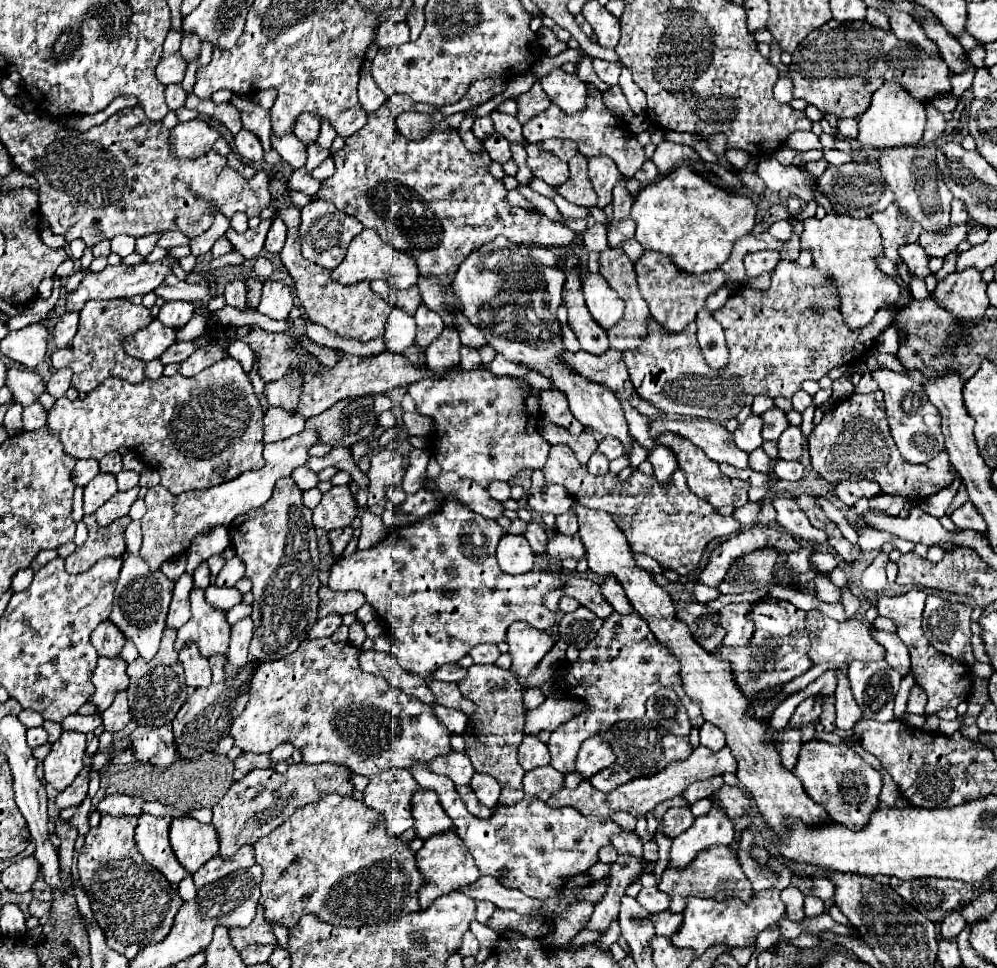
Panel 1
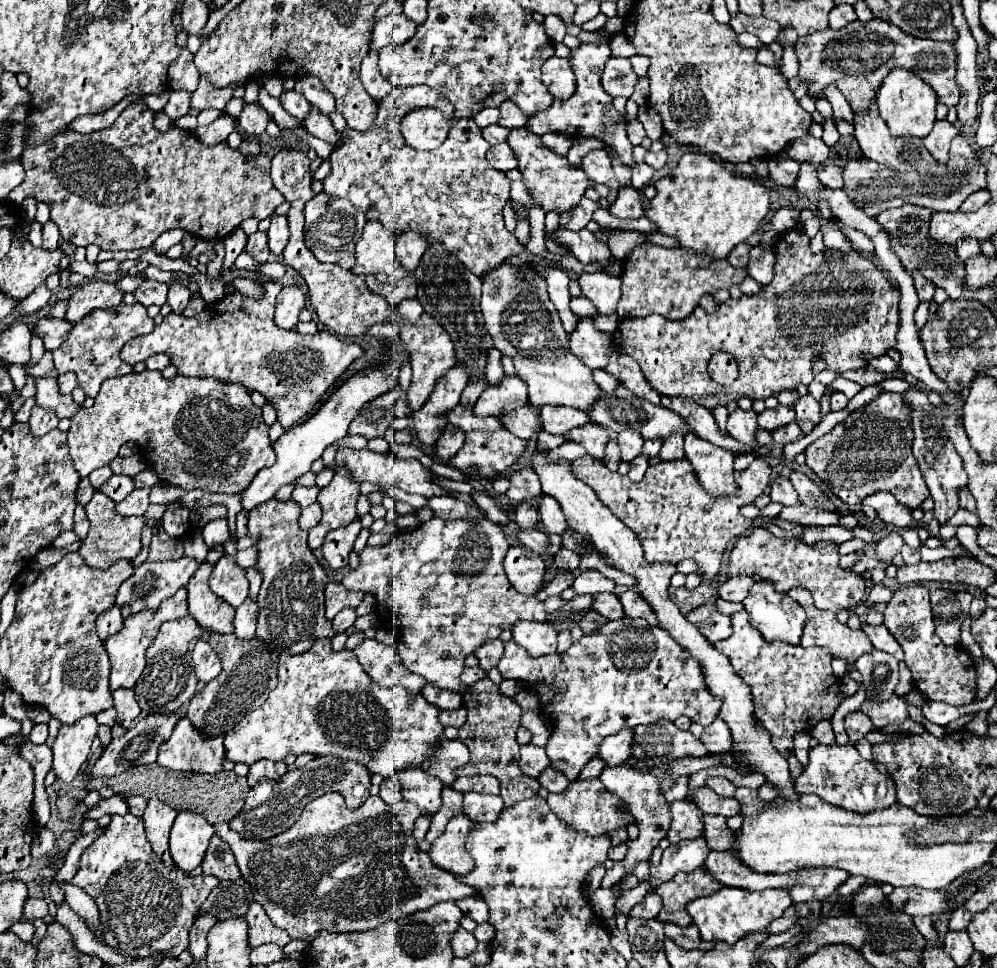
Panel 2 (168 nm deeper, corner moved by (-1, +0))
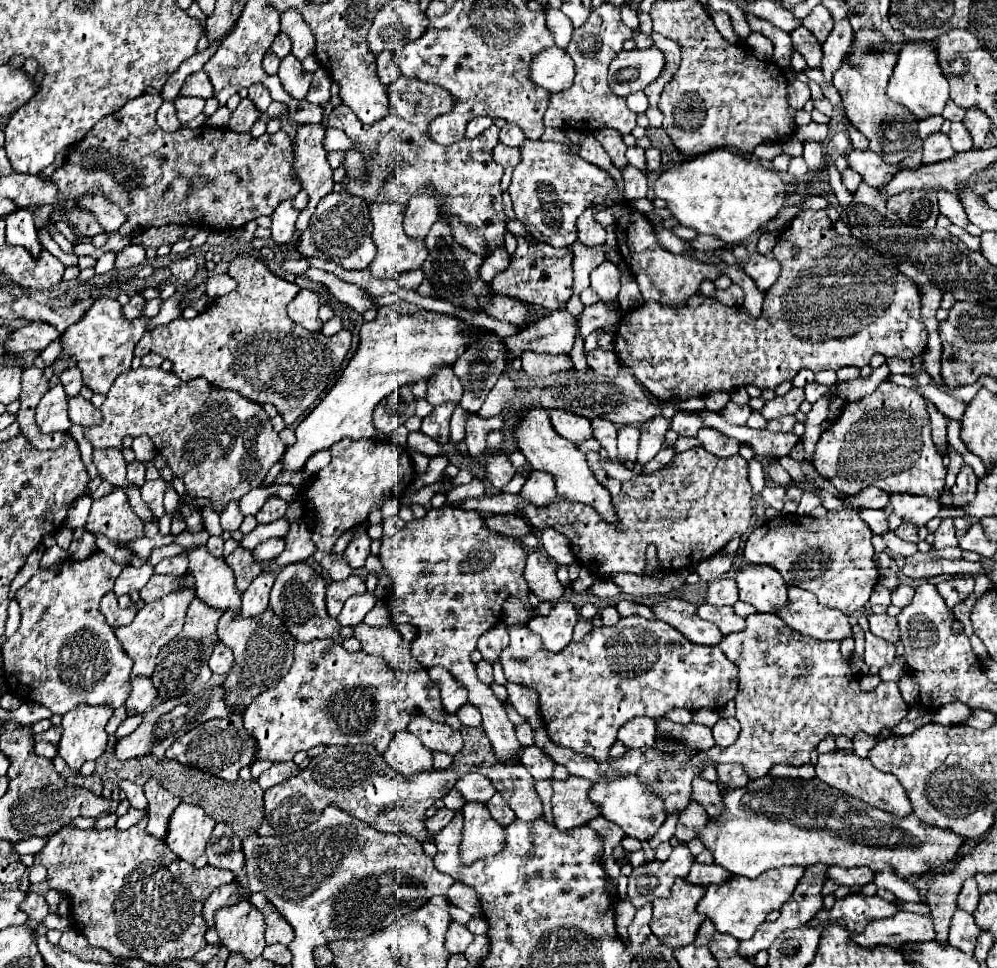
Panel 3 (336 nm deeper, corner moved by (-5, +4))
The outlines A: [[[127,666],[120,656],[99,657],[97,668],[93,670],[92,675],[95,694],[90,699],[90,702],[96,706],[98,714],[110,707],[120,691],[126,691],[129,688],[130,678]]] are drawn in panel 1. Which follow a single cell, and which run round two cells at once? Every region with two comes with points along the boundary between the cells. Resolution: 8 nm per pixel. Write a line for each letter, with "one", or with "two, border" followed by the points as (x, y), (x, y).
A: one

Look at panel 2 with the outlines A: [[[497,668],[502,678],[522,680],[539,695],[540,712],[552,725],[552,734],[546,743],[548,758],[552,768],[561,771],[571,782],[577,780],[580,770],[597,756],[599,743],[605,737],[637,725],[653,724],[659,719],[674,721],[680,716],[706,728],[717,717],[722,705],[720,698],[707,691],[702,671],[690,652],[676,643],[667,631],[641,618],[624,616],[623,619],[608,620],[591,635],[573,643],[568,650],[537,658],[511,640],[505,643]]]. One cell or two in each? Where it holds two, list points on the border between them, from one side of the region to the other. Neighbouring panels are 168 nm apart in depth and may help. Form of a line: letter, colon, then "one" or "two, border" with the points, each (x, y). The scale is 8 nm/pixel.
A: one

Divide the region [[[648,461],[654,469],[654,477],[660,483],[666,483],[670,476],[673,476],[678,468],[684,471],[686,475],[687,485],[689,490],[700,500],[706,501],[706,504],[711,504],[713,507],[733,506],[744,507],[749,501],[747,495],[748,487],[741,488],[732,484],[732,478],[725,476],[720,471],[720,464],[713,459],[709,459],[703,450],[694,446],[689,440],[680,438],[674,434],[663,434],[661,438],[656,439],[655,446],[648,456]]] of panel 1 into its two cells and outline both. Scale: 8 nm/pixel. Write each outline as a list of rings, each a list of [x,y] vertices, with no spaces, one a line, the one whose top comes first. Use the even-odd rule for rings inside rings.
[[[663,434],[661,438],[657,438],[656,442],[668,446],[673,450],[678,462],[678,468],[684,471],[686,475],[687,485],[689,490],[700,500],[706,501],[706,504],[711,504],[713,507],[733,506],[744,507],[749,501],[749,495],[747,495],[748,487],[741,488],[732,484],[732,478],[725,476],[720,471],[720,464],[713,459],[709,459],[703,450],[694,446],[689,440],[680,438],[674,434]]]
[[[658,442],[653,446],[648,456],[648,461],[654,469],[654,477],[663,484],[666,483],[670,479],[670,476],[673,476],[673,472],[678,469],[677,458],[673,450]]]

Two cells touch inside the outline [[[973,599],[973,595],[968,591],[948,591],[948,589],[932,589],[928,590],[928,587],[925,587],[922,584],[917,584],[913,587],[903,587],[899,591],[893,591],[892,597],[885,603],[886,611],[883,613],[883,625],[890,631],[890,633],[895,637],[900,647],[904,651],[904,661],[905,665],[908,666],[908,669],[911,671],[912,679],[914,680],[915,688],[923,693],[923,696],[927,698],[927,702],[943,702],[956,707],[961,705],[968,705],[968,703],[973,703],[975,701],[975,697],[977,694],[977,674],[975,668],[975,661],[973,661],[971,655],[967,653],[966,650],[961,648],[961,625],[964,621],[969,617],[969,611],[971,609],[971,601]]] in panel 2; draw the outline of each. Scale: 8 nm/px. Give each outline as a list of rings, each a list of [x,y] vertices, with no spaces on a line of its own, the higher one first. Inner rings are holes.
[[[922,584],[903,587],[899,591],[893,591],[892,597],[885,604],[886,611],[883,613],[883,625],[902,647],[904,651],[903,660],[912,673],[914,686],[923,693],[923,696],[927,698],[927,702],[943,702],[956,707],[973,703],[978,690],[975,661],[963,648],[946,647],[936,635],[928,587]]]
[[[930,590],[935,633],[946,647],[961,648],[961,625],[969,617],[972,599],[968,590]]]

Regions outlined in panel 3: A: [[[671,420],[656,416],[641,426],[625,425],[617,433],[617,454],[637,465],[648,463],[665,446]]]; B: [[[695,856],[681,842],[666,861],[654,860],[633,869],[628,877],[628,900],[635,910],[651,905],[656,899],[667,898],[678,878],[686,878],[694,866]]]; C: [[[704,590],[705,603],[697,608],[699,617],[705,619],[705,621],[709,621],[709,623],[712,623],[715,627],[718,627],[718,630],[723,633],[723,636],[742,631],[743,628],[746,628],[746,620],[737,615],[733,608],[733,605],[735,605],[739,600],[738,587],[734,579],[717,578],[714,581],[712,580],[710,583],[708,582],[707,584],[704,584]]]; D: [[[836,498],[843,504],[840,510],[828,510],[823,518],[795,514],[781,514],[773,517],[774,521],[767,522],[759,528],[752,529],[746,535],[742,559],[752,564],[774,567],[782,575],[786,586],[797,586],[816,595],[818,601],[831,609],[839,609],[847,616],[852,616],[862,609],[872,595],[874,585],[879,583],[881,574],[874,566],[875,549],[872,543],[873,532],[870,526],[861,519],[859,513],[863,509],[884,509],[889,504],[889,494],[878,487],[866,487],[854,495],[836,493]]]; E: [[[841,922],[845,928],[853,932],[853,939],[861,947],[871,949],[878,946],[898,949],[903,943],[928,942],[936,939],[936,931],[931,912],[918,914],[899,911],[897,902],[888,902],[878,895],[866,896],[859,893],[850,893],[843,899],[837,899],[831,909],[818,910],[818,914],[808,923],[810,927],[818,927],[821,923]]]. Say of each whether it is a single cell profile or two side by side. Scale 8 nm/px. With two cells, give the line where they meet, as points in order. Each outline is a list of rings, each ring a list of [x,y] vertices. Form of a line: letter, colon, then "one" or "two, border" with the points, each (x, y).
A: two, border (641, 426), (638, 444), (636, 461)
B: one
C: two, border (705, 602), (716, 606), (732, 606)
D: one
E: two, border (898, 911), (885, 918), (872, 920), (859, 932), (853, 934)

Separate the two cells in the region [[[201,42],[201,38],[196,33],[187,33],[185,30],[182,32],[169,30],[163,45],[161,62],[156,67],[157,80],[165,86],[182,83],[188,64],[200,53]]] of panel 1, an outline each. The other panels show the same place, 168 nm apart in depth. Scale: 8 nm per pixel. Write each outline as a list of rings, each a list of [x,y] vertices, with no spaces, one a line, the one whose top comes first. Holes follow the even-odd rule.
[[[169,30],[163,45],[161,62],[156,67],[156,78],[165,86],[180,84],[185,77],[188,64],[181,56],[181,43],[182,32]]]
[[[182,30],[180,52],[182,58],[187,60],[187,64],[190,64],[196,55],[200,53],[202,47],[201,42],[201,38],[196,33],[187,33],[185,30]]]

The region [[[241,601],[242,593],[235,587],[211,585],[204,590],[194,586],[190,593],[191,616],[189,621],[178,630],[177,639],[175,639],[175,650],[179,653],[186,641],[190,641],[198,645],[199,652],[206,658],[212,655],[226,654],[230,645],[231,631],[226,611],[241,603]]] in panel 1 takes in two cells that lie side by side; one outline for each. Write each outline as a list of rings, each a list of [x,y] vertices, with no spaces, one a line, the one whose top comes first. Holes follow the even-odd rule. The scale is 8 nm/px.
[[[211,585],[206,589],[206,601],[217,609],[227,611],[234,605],[241,603],[242,593],[235,587]]]
[[[194,586],[190,593],[191,616],[178,630],[175,650],[184,647],[186,641],[194,642],[206,658],[226,654],[230,645],[231,627],[226,611],[217,609],[206,601],[206,590]]]

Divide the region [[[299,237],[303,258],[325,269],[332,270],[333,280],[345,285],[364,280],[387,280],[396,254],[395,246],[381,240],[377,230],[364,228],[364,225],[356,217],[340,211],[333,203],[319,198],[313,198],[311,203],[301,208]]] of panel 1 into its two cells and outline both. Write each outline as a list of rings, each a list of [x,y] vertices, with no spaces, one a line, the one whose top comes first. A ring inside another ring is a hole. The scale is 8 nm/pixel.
[[[313,198],[311,203],[301,208],[299,237],[303,258],[325,269],[336,269],[344,261],[351,241],[363,229],[364,225],[356,217],[340,211],[329,201]]]
[[[364,228],[349,244],[344,261],[336,269],[332,270],[333,280],[345,285],[351,285],[364,280],[387,280],[395,254],[395,246],[381,240],[377,230]]]

